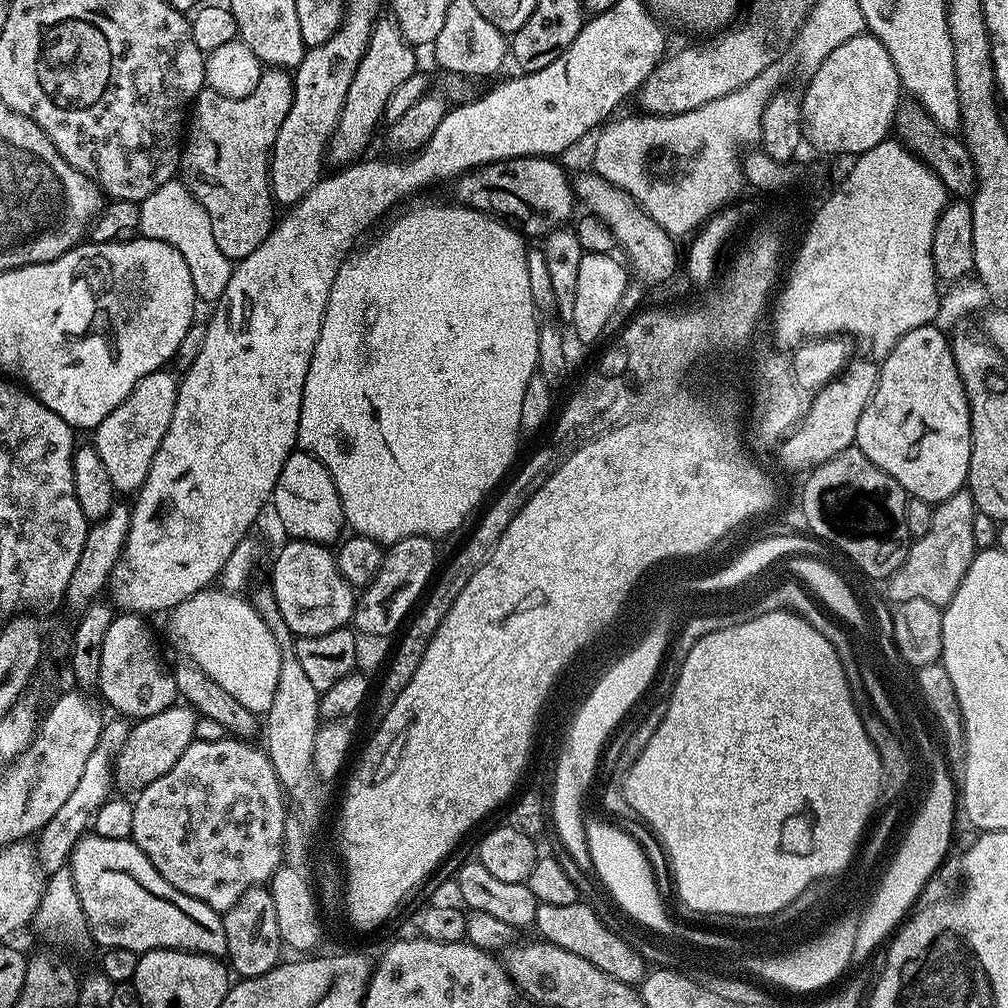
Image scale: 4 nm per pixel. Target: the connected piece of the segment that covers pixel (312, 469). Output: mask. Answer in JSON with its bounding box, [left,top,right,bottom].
[270,450,345,546]

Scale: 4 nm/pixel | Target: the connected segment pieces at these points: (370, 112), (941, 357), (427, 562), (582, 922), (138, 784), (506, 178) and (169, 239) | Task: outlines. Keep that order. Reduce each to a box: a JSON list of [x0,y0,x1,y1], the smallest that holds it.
[[331,19,417,162],[855,323,972,506],[354,536,437,638],[535,902,646,985],[117,702,197,790],[459,156,578,238],[139,178,234,303]]

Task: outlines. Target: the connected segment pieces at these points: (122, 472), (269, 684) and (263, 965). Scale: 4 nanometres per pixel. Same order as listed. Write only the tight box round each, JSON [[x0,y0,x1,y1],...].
[[94,370,177,493],[171,590,280,714],[222,886,282,977]]

